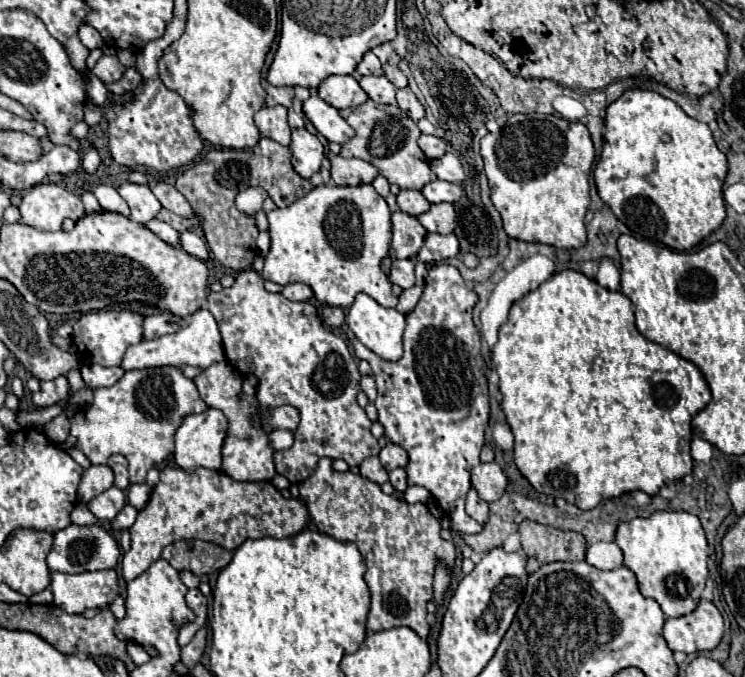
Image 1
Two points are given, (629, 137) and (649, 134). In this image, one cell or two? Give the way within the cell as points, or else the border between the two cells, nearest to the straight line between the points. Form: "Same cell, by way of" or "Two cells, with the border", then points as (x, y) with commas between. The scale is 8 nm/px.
Same cell, by way of (639, 130)

